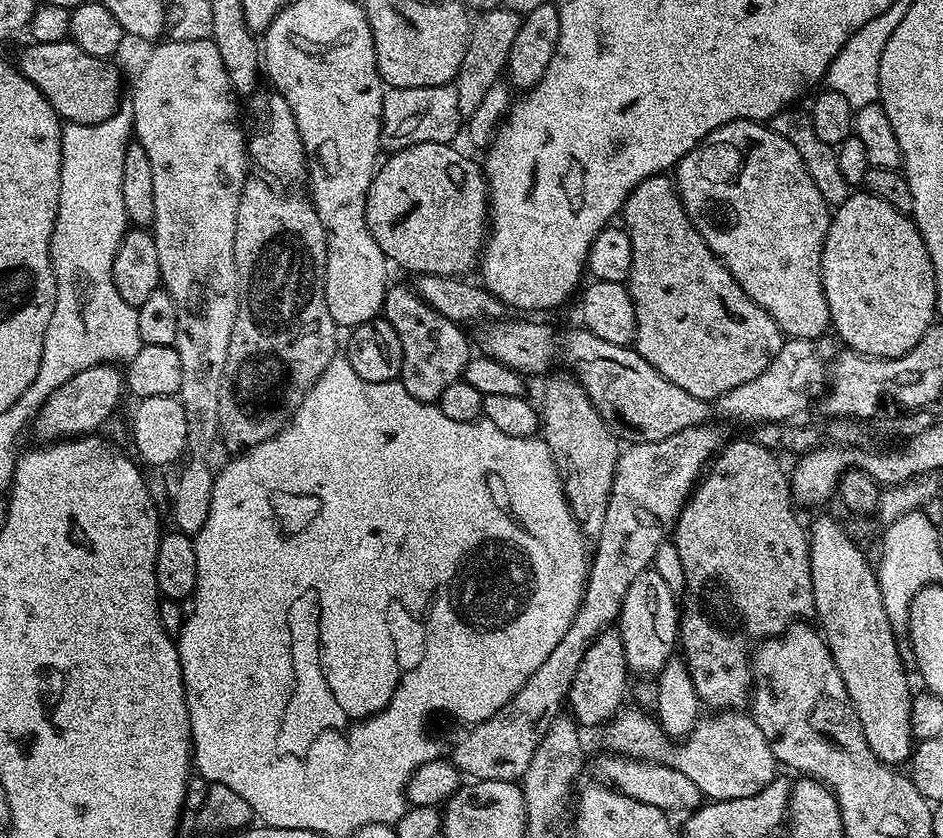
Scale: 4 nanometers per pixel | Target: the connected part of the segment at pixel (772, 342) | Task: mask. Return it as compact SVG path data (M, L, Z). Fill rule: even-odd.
M661 174L643 180L626 198L622 220L623 216L622 227L632 247L632 265L626 283L636 315L636 353L646 358L662 378L686 390L686 394L709 402L719 401L722 394L734 390L734 386L742 386L742 382L750 382L750 378L758 378L774 362L786 337L778 322L750 299L746 290L738 286L734 274L704 244L702 234L696 232L682 206L673 177Z

